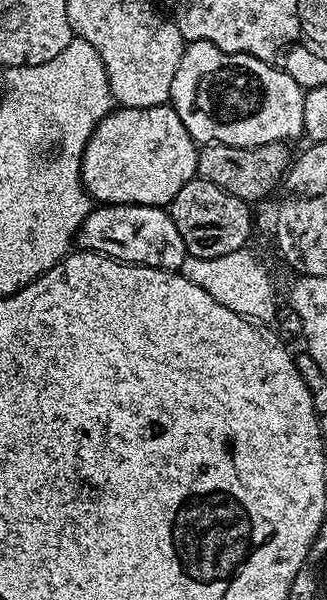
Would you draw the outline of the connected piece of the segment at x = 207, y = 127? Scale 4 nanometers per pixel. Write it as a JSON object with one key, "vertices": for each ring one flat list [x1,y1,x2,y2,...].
{"vertices":[[188,42,184,45,183,55,181,56,181,64,177,68,177,76,173,76,173,88,171,90,170,105,175,107,177,116,181,116,181,120,185,124,185,128,189,132,189,136,197,144,206,144,208,142,220,142,221,144,233,144,234,146,260,146,261,144,269,144,270,142,286,142,290,143,291,138,304,137,305,127,303,125,303,95,304,87,297,84,297,80,293,80,293,76,289,76,284,70,279,70,276,66,271,66,265,60,261,60,257,56,249,56,248,54,234,54,233,52,225,52,221,48,217,48,217,44,209,44,208,42]]}

